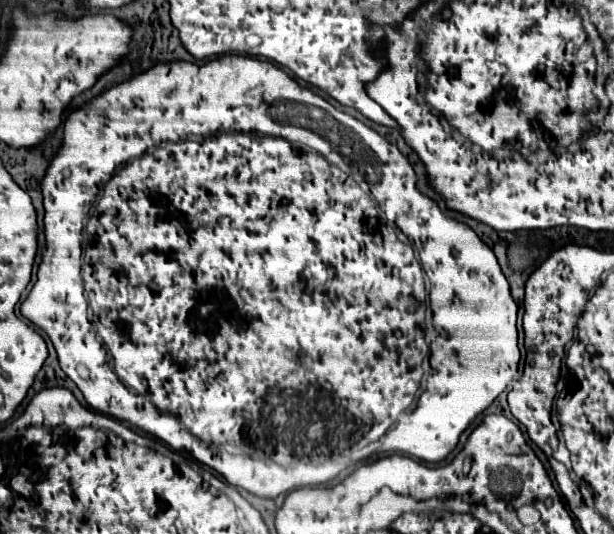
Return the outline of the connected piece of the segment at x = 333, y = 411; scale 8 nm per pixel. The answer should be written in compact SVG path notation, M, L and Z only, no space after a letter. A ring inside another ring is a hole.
M221 55L221 57L215 57L215 59L209 59L209 61L207 61L207 63L205 63L205 65L195 65L195 63L189 63L189 61L167 61L167 63L157 63L157 65L153 65L153 67L151 67L151 69L147 69L147 71L141 71L141 73L135 73L135 75L131 75L131 77L129 77L129 79L127 79L127 81L123 81L123 83L119 83L119 85L115 85L115 87L111 87L111 89L107 89L107 91L103 91L103 93L101 93L101 95L97 95L97 97L93 97L93 99L91 99L91 103L85 103L85 105L81 105L81 107L79 107L79 109L77 109L77 111L73 111L73 113L71 113L71 115L69 115L69 117L67 117L67 121L65 121L65 127L63 127L63 141L61 141L61 147L59 147L59 151L57 151L57 153L55 153L55 157L53 157L53 161L51 161L51 163L49 163L49 167L47 167L47 171L45 171L45 177L43 177L43 181L41 181L41 191L43 191L43 205L45 205L45 219L43 219L43 225L45 225L45 249L43 249L43 255L41 255L41 265L39 265L39 271L37 271L37 283L35 283L35 285L33 285L33 289L31 289L31 293L29 293L29 295L27 295L27 299L25 299L25 301L23 301L23 303L21 303L21 315L23 315L23 317L27 317L27 319L29 319L29 321L31 321L31 323L33 323L33 325L37 325L37 327L39 327L39 329L43 329L43 331L45 331L45 333L47 333L47 337L49 337L49 339L51 339L51 341L53 341L53 347L55 347L55 351L57 351L57 357L59 357L59 365L61 365L61 369L63 369L63 371L65 371L65 375L67 375L67 377L69 377L69 379L71 379L71 381L73 381L73 383L75 383L75 385L77 385L77 387L79 387L79 391L81 391L81 393L83 393L83 397L85 397L85 401L87 401L87 405L89 405L89 407L91 407L91 409L95 409L95 411L99 411L99 413L105 413L105 415L111 415L111 417L115 417L115 419L119 419L119 421L125 421L125 423L129 423L129 425L135 425L135 427L137 427L137 429L141 429L141 431L143 431L143 433L147 433L147 435L155 435L155 437L157 437L157 439L161 439L161 441L163 441L163 443L167 443L167 445L171 445L171 447L173 447L173 449L175 449L175 451L187 451L187 453L189 453L189 455L191 455L191 457L195 457L195 459L197 459L197 461L199 461L199 463L203 463L203 465L207 465L207 467L211 467L211 469L215 469L215 471L217 471L217 473L219 473L219 475L223 475L223 477L225 477L225 481L227 481L227 483L229 483L229 485L235 485L235 487L241 487L241 489L245 489L245 491L249 491L249 493L253 493L253 495L257 495L257 497L265 497L265 499L277 499L277 497L279 497L279 495L283 495L283 493L287 493L287 491L293 491L293 489L317 489L317 487L318 487L318 485L325 485L325 483L329 483L329 481L333 481L333 479L335 479L335 477L337 477L337 475L339 475L339 471L345 471L345 469L347 469L347 467L349 467L349 465L351 465L351 463L357 463L357 461L361 461L361 459L365 459L365 457L369 457L369 455L371 455L371 453L361 453L361 451L363 451L363 449L365 449L365 447L367 447L367 445L371 445L371 443L373 443L373 439L381 439L381 435L385 435L385 433L387 433L387 431L389 431L389 429L393 429L393 427L395 427L395 423L397 423L397 419L401 419L401 413L405 413L405 409L407 409L407 407L409 407L409 405L411 405L411 403L413 403L413 399L415 399L415 395L417 395L417 391L419 391L419 389L421 389L421 379L423 379L423 369L421 369L421 363L423 363L423 359L425 359L425 355L427 355L427 353L429 353L429 347L431 347L431 357L429 357L429 363L431 363L431 373L429 373L429 375L427 375L427 385L425 385L425 391L423 391L423 393L421 393L421 399L419 399L419 405L417 405L417 407L415 407L415 411L413 411L413 413L409 413L409 415L407 415L407 423L399 423L399 425L397 425L397 427L395 427L395 429L393 429L393 431L389 431L389 433L387 433L387 435L385 435L385 437L383 437L383 445L381 445L381 447L379 447L379 449L377 449L377 451L375 451L375 453L381 453L381 451L383 451L383 453L397 453L397 451L399 451L399 453L403 453L403 455L411 455L411 457L417 457L417 459L421 459L421 461L427 461L427 463L439 463L439 461L443 461L443 459L447 459L447 457L449 457L449 453L451 453L451 451L453 451L453 449L455 449L455 447L457 447L457 443L459 443L459 437L461 437L461 435L463 435L463 431L465 431L465 429L467 429L467 427L469 427L469 425L471 425L471 423L473 423L473 421L475 421L475 419L477 419L477 415L481 415L481 413L483 413L483 411L485 411L485 409L487 409L487 407L489 407L489 405L491 405L491 403L493 403L493 401L495 401L495 399L497 399L497 397L499 397L499 395L501 395L501 393L503 393L503 391L505 391L505 387L507 387L507 385L509 385L509 383L511 383L511 379L513 379L513 377L515 377L515 375L517 375L517 367L519 367L519 347L517 347L517 327L515 327L515 319L517 319L517 303L515 303L515 301L513 301L513 297L511 297L511 291L509 291L509 283L507 283L507 279L505 279L505 275L503 275L503 273L501 273L501 267L499 267L499 263L497 263L497 257L495 257L495 255L493 255L493 251L491 251L491 249L489 249L489 247L487 247L487 245L485 245L485 243L483 243L483 241L481 241L481 239L479 239L479 235L477 235L477 233L475 233L475 231L473 231L473 229L469 229L469 227L467 227L467 225L463 225L463 223L459 223L459 221L453 221L453 219L449 219L449 217L447 217L447 215L445 215L445 211L441 211L441 207L439 207L439 205L437 205L437 203L435 203L435 201L433 201L433 199L429 199L429 197L425 197L425 195L423 195L423 193L421 193L421 191L419 191L419 189L417 189L417 187L415 187L415 185L413 185L413 183L417 183L417 175L415 175L415 171L413 171L413 167L411 167L411 163L409 163L409 161L407 161L407 157L403 157L403 155L401 155L401 153L399 153L399 149L397 149L397 147L395 147L395 145L391 145L391 143L387 143L387 141L385 141L385 139L383 139L383 137L381 137L381 135L379 135L379 133L377 133L377 131L373 131L373 129L371 129L371 127L367 127L367 125L365 125L365 123L361 123L361 121L359 121L359 119L355 119L355 117L351 117L351 115L347 115L347 113L339 113L339 111L337 111L337 107L333 107L333 109L331 109L331 111L335 111L335 113L331 113L331 111L329 111L329 107L333 107L333 105L331 105L331 103L329 103L329 101L325 101L325 99L323 99L323 97L321 97L321 95L317 95L317 93L313 93L313 91L309 91L309 88L307 88L307 87L303 87L303 86L301 86L301 85L300 85L300 84L299 84L299 83L297 83L297 81L295 81L295 79L291 79L291 77L289 77L289 75L287 75L287 73L283 73L283 71L281 71L281 69L277 69L277 67L275 67L275 65L273 65L273 63L269 63L269 61L267 61L267 59L253 59L253 57L245 57L245 55ZM99 191L101 191L101 197L99 197L99 199L97 199L97 203L95 203L95 209L93 209L93 211L89 211L89 207L91 207L91 201L93 201L93 199L95 199L95 197L97 197L97 193L99 193ZM423 271L425 271L425 273L427 273L427 277L429 277L429 281L431 281L431 295L429 295L429 301L431 301L431 309L433 309L433 323L435 323L435 337L433 337L433 339L431 339L431 343L429 343L429 345L427 345L427 341L425 341L425 299L427 299L427 293L425 293L425 277L423 277Z

